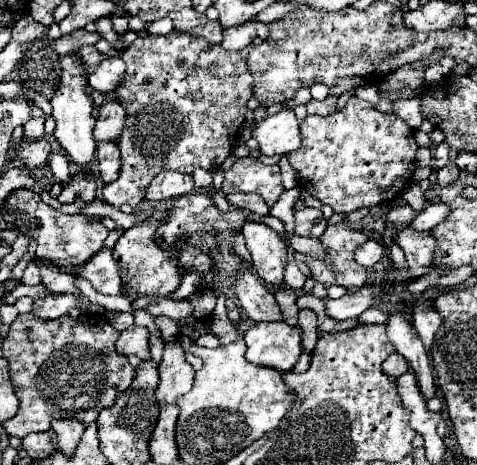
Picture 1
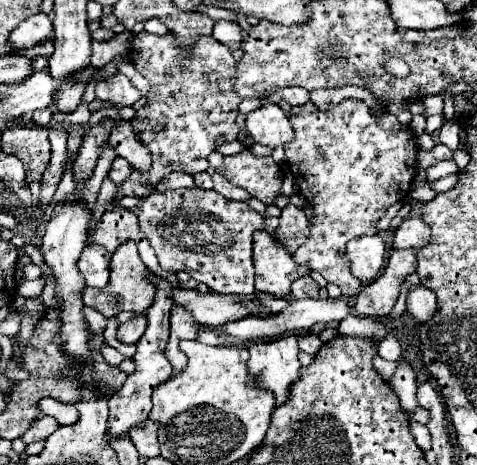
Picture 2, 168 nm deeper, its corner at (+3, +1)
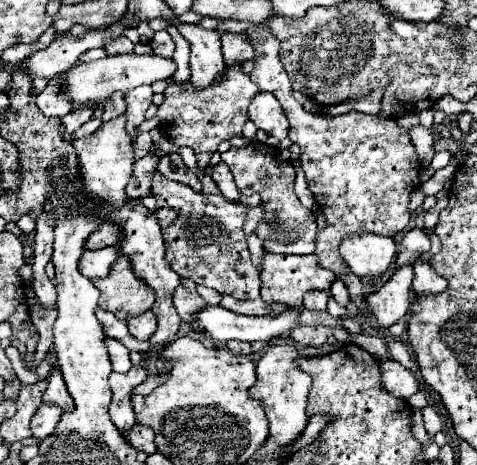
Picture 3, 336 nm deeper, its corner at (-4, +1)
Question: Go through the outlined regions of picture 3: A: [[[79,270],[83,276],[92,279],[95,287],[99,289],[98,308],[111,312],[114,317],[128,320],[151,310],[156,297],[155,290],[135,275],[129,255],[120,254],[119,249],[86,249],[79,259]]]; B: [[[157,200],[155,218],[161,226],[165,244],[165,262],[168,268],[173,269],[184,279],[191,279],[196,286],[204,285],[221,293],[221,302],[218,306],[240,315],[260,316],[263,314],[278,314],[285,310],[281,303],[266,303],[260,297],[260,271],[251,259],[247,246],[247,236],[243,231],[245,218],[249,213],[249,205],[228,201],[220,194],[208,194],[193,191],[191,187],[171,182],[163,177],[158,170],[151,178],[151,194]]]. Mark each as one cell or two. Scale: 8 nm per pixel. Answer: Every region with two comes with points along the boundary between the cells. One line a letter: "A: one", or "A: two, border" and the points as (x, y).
A: two, border (119, 253), (110, 266), (108, 274), (93, 280)
B: two, border (222, 294), (227, 293), (239, 299), (251, 299), (259, 296)

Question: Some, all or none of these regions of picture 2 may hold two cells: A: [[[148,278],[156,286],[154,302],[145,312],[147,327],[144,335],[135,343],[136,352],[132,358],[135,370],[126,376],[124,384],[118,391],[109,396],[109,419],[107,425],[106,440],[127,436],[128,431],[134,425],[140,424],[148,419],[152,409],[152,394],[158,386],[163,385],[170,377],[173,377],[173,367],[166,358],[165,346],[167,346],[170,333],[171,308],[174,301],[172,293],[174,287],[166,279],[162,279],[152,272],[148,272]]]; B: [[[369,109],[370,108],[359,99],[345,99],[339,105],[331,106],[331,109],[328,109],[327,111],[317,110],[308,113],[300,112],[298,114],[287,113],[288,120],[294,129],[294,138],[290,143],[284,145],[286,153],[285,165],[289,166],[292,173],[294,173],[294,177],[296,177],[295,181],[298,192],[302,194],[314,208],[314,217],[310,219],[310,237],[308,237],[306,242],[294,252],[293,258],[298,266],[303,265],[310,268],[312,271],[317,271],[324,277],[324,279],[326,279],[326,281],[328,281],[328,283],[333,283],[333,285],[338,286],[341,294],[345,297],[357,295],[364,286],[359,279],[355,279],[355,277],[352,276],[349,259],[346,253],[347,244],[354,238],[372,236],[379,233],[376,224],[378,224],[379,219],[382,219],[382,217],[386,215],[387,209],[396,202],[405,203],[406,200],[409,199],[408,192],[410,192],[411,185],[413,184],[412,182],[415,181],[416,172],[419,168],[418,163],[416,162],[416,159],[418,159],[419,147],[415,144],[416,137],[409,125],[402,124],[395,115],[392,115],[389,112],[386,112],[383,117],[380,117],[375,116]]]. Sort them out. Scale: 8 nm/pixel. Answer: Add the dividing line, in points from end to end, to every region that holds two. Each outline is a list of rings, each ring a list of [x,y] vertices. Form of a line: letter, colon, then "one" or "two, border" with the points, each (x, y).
A: one
B: one

